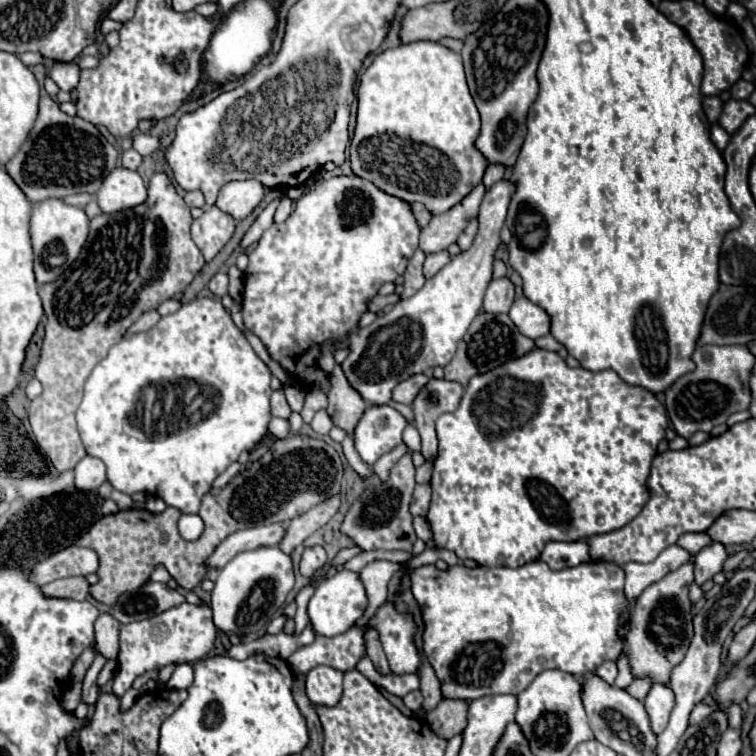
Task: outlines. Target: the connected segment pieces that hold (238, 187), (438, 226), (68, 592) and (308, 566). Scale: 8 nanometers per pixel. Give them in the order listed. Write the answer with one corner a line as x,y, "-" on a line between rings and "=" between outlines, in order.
257,180
229,182
219,190
215,206
231,214
235,220
243,220
263,200
263,192
265,188
=
479,184
479,186
475,186
475,190
471,190
471,194
467,194
451,210
443,212
439,216
433,216
433,220
421,230
419,248
425,254
447,250
459,238
459,234
465,230
467,222
471,218
477,218
483,194
485,194
485,186
=
83,576
53,580
53,582
45,584
45,586
41,586
41,590
43,590
43,594
47,594
47,598
85,600
89,596
89,584
85,582
=
311,546
305,548
301,562
299,562
299,570
305,578
311,578
319,568
323,568
327,562
327,552
321,546

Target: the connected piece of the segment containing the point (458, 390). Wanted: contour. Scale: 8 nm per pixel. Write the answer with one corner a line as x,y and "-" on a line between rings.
429,378
427,386
415,396
413,400
413,412
415,412
415,426
421,434
423,450
421,454
433,462
437,454
437,432
435,422
441,414
451,412
459,406
459,400
463,396
463,386
459,382
449,382
445,378

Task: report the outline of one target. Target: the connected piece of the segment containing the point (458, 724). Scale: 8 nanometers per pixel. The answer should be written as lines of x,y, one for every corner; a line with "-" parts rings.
441,700
439,706
429,712
427,724
431,726
431,730
439,738
451,740
467,724
465,716
467,716
467,702
463,702
463,700

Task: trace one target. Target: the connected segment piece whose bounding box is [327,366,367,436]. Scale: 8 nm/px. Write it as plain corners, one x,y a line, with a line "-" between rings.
335,366
331,372
331,384
327,414
337,428
345,430
347,436
353,436
355,426
367,408
367,402
363,402
363,396
347,382
341,366

